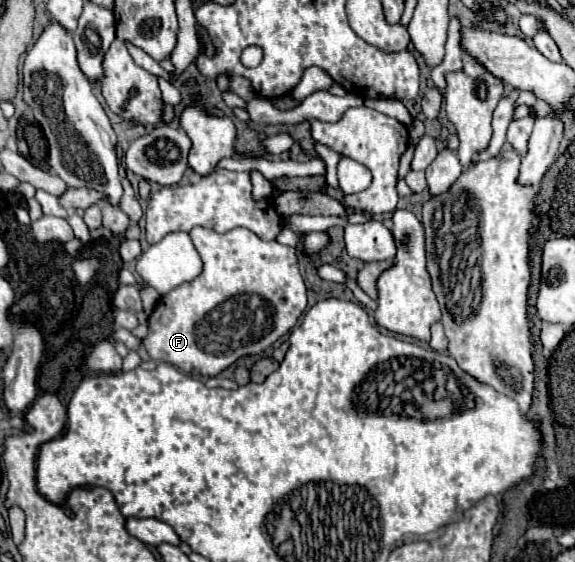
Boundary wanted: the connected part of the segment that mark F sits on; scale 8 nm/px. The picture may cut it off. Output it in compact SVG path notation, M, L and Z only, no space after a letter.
M198 226L190 236L204 262L204 272L194 282L178 286L178 290L160 298L148 320L150 332L142 342L152 360L172 364L190 376L212 378L232 366L238 358L260 356L276 340L288 334L306 310L306 286L296 266L296 252L290 246L278 244L276 240L264 242L254 232L242 228L220 234Z

